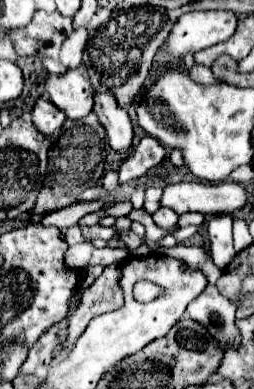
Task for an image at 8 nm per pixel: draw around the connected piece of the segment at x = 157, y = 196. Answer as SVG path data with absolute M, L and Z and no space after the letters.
M147 190L147 194L145 194L145 204L143 204L143 208L149 212L149 214L153 214L161 204L159 204L159 200L161 200L161 190Z

